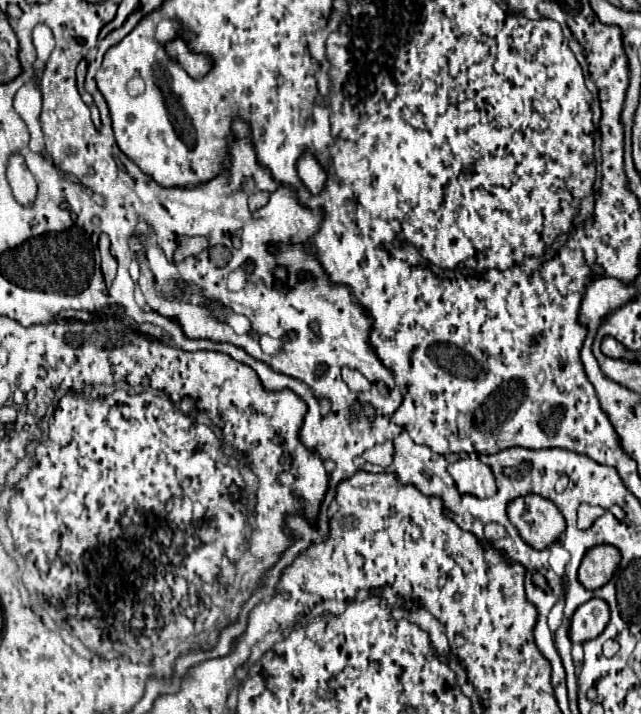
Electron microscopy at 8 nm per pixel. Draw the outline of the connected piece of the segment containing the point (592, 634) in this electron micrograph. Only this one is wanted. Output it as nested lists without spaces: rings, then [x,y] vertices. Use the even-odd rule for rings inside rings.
[[[591,598],[589,602],[581,604],[571,616],[569,638],[573,644],[583,644],[587,640],[593,640],[605,630],[607,622],[609,622],[607,602],[599,598]]]

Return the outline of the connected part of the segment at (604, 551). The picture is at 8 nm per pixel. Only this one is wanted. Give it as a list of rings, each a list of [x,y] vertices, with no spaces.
[[[599,544],[589,548],[579,566],[579,582],[587,590],[597,590],[605,586],[611,580],[619,560],[621,552],[611,544]]]

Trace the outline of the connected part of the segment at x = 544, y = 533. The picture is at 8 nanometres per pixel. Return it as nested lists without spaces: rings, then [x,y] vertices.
[[[539,494],[513,498],[507,506],[507,516],[519,536],[533,548],[543,550],[557,542],[565,530],[565,518],[553,502]]]

